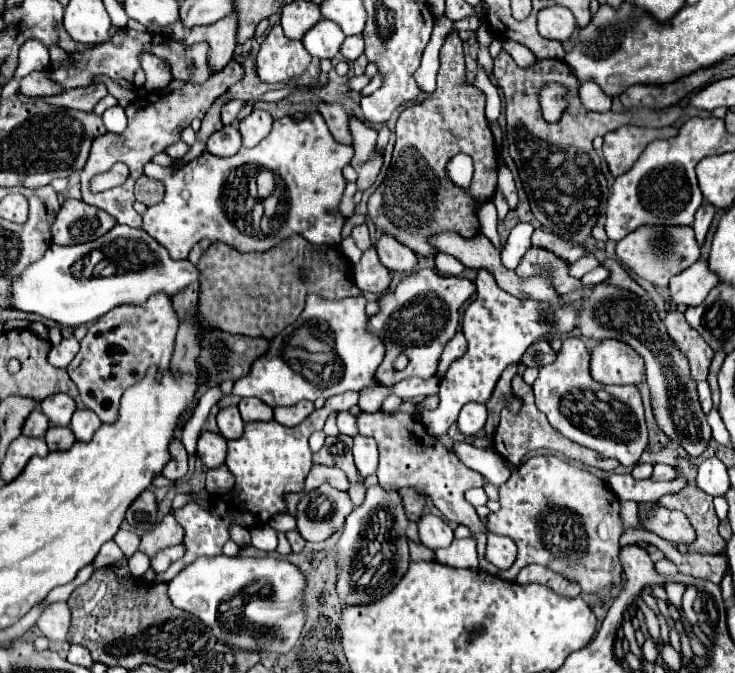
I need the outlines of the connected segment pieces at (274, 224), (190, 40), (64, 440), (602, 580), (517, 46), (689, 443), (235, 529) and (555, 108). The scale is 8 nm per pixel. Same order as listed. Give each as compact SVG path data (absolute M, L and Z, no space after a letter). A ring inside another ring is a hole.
M309 113L307 119L299 123L289 117L273 121L271 133L257 147L241 147L239 153L231 157L201 153L181 167L177 167L175 161L167 167L147 163L144 174L165 185L165 197L145 211L143 231L165 245L173 259L187 259L191 247L201 239L223 241L241 253L269 251L297 233L315 247L339 243L343 217L337 209L345 191L345 177L341 171L351 157L353 147L337 143L323 117L319 113ZM263 167L273 171L275 177L271 199L263 199L265 217L261 221L261 233L269 235L259 235L251 223L251 207L257 201L253 179Z
M227 15L217 23L203 25L203 27L193 27L189 29L187 35L187 45L199 43L199 41L209 41L209 63L213 65L213 73L217 73L225 63L233 59L233 51L237 45L237 15Z
M51 427L45 433L45 441L49 451L67 451L75 443L75 435L69 427Z
M537 455L525 461L519 471L499 487L499 503L501 509L487 517L487 527L497 535L509 535L519 547L515 563L509 569L499 571L501 579L515 581L519 569L537 563L555 573L561 573L569 581L579 583L581 591L589 595L601 593L607 587L611 589L621 585L623 571L617 555L621 549L619 537L623 533L623 525L619 521L619 499L603 479L585 469L577 469L553 455Z
M503 41L503 49L515 59L515 63L519 65L519 67L533 67L539 59L531 53L531 49L529 47L525 47L525 45L521 45L521 43L515 43L515 41Z
M597 285L589 293L585 293L581 301L579 329L585 337L591 339L619 339L631 345L645 359L647 385L651 389L651 405L657 425L669 439L679 441L691 457L705 451L711 439L711 429L699 405L697 385L693 385L693 381L689 379L689 365L685 361L685 355L677 353L673 341L669 341L669 335L665 333L663 321L651 305L647 305L627 289Z
M231 523L229 525L229 535L231 539L239 545L239 547L249 547L251 545L251 535L249 535L249 529L247 527L241 527L237 523Z
M555 83L541 89L541 99L539 101L541 101L541 109L543 109L545 121L549 121L549 123L559 121L561 113L565 111L563 95L565 95L565 89L561 85L555 85Z

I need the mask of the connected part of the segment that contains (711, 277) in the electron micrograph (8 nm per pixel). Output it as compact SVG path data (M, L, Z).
M699 259L695 265L675 275L669 283L669 295L673 303L683 303L687 307L701 305L707 293L717 285L717 275L707 271L707 261Z

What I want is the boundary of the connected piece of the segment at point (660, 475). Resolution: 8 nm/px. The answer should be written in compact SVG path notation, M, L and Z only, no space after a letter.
M663 463L653 465L651 481L671 481L671 479L675 479L675 469L671 465L663 465Z

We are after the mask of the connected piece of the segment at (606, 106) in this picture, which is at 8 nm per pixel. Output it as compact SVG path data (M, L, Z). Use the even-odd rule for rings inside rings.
M585 81L579 87L579 97L581 103L587 111L609 111L611 109L611 99L605 95L605 91L593 83L593 81Z

